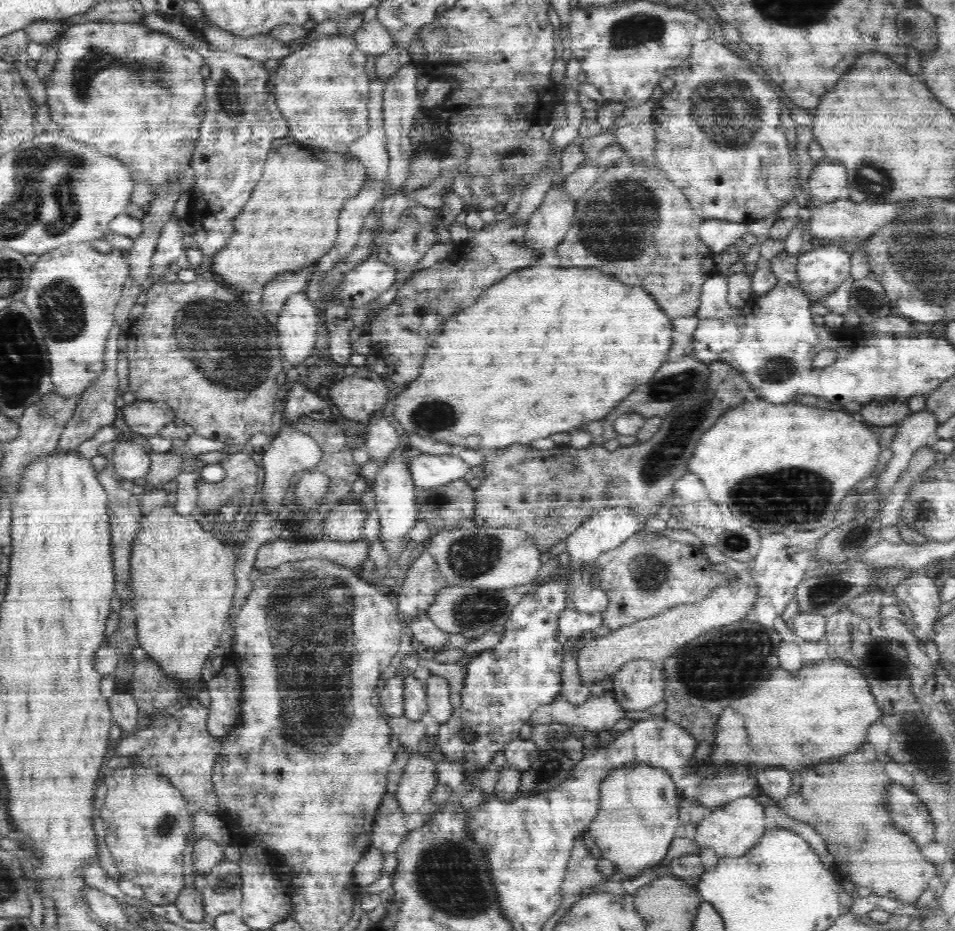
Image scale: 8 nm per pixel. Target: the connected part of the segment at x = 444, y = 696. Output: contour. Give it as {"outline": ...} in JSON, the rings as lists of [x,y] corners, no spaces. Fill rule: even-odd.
{"outline":[[[432,675],[427,681],[427,716],[439,723],[446,722],[453,713],[450,686],[442,676]]]}

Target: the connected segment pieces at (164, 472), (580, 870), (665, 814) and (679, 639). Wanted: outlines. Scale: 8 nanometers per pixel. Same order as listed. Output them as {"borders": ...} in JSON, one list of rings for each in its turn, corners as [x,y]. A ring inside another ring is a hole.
{"borders":[[[[168,450],[162,452],[151,451],[149,454],[151,460],[150,472],[146,479],[150,486],[144,488],[146,491],[154,493],[156,488],[161,491],[161,485],[169,480],[176,479],[180,472],[189,472],[192,476],[199,474],[202,468],[206,466],[200,456],[192,454],[173,454]]],[[[584,839],[578,840],[573,846],[568,864],[568,874],[563,880],[562,894],[577,894],[584,888],[592,888],[604,883],[605,876],[600,874],[597,859],[590,854]]],[[[633,759],[610,771],[599,787],[601,804],[599,813],[592,821],[589,833],[600,848],[601,856],[612,860],[612,863],[626,874],[630,874],[630,872],[638,874],[638,872],[642,872],[642,868],[654,868],[661,864],[662,859],[666,858],[666,854],[668,854],[668,848],[674,840],[676,828],[680,823],[678,816],[682,801],[671,772],[656,764],[642,763],[638,759]]],[[[749,579],[740,584],[722,585],[710,593],[703,601],[686,603],[664,609],[658,614],[642,618],[616,628],[605,636],[596,637],[581,647],[576,658],[578,677],[587,687],[600,682],[605,676],[612,675],[632,658],[650,658],[664,660],[674,654],[692,638],[700,636],[706,630],[716,626],[726,626],[738,619],[744,619],[756,601],[756,587]]]]}

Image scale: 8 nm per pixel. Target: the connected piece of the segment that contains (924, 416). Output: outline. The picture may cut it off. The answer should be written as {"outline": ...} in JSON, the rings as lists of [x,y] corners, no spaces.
{"outline":[[[924,406],[916,412],[909,410],[902,418],[897,434],[891,442],[892,458],[886,467],[878,470],[878,483],[883,486],[884,495],[894,486],[900,472],[906,470],[913,453],[931,442],[939,418],[935,412]]]}

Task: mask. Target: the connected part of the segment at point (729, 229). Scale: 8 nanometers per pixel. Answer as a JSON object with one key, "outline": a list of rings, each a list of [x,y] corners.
{"outline":[[[714,218],[703,219],[698,235],[714,252],[720,252],[728,247],[732,240],[742,234],[748,234],[748,222],[732,222]]]}

